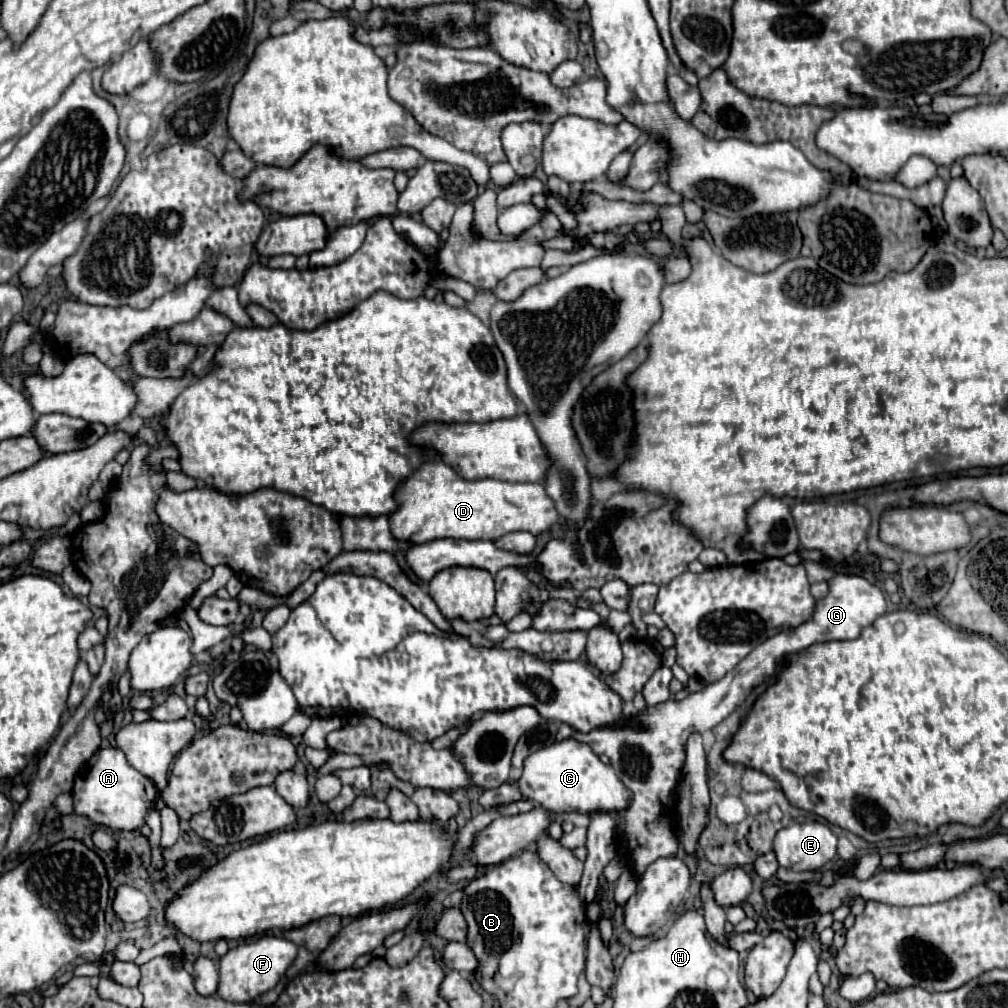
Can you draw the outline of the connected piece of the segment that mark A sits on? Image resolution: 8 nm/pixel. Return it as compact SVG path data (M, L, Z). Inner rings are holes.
M100 748L90 762L86 762L74 782L74 812L88 816L94 824L112 830L138 830L146 824L144 816L154 810L158 790L150 778L132 768L120 748Z

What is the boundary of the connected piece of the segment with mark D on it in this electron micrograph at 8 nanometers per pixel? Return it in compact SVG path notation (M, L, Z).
M426 460L420 464L420 468L414 470L412 476L408 476L394 492L398 508L388 516L392 526L392 536L400 542L430 542L436 538L468 538L468 540L498 540L504 534L510 532L530 532L538 536L544 532L550 524L558 520L556 508L552 506L552 500L546 496L544 486L538 482L504 482L494 478L484 480L462 480L450 466L446 466L442 460Z

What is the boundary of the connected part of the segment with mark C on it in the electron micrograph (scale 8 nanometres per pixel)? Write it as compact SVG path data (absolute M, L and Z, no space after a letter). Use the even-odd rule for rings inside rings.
M574 738L562 740L562 742L554 742L552 746L548 746L548 750L536 750L534 754L530 754L524 760L524 772L520 778L520 790L522 796L540 804L542 808L554 812L554 814L570 814L570 812L578 812L578 814L594 814L594 812L620 812L626 810L632 804L632 792L622 784L622 780L616 776L612 764L602 764L602 760L592 752L592 748L588 744L576 742Z

